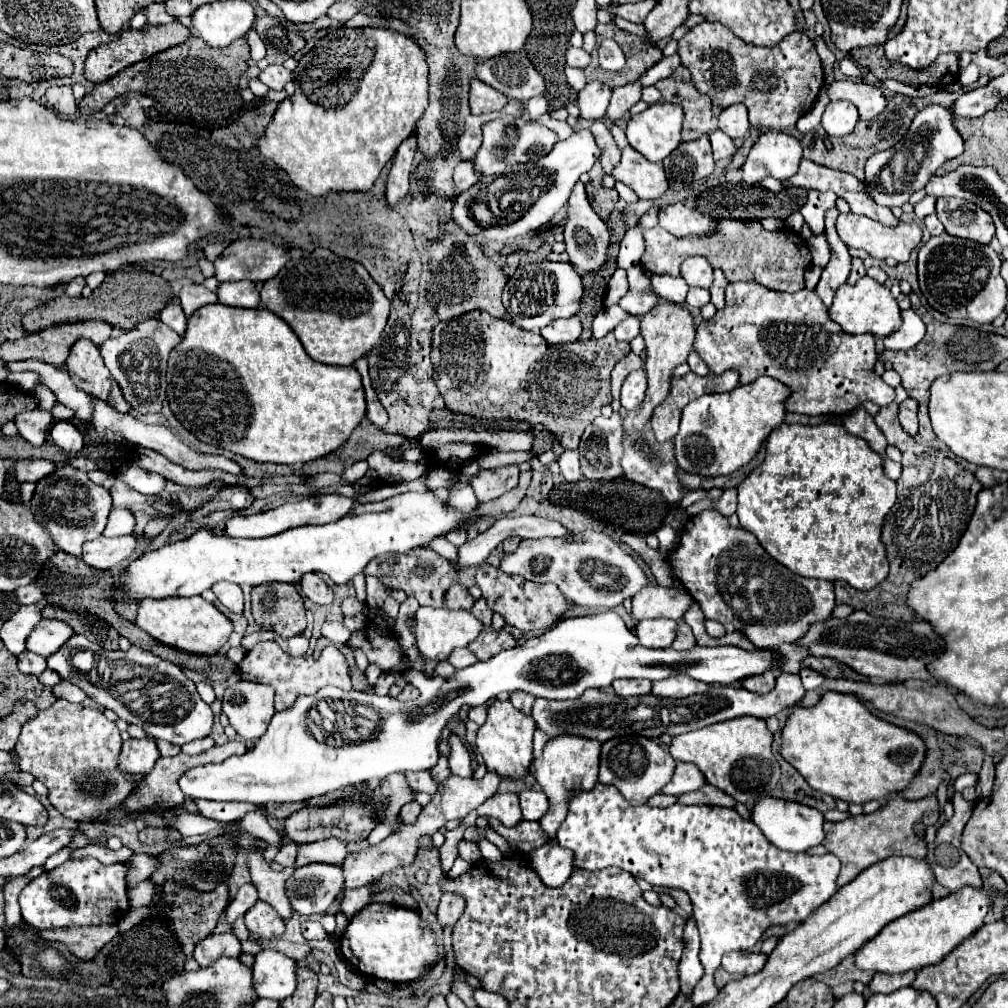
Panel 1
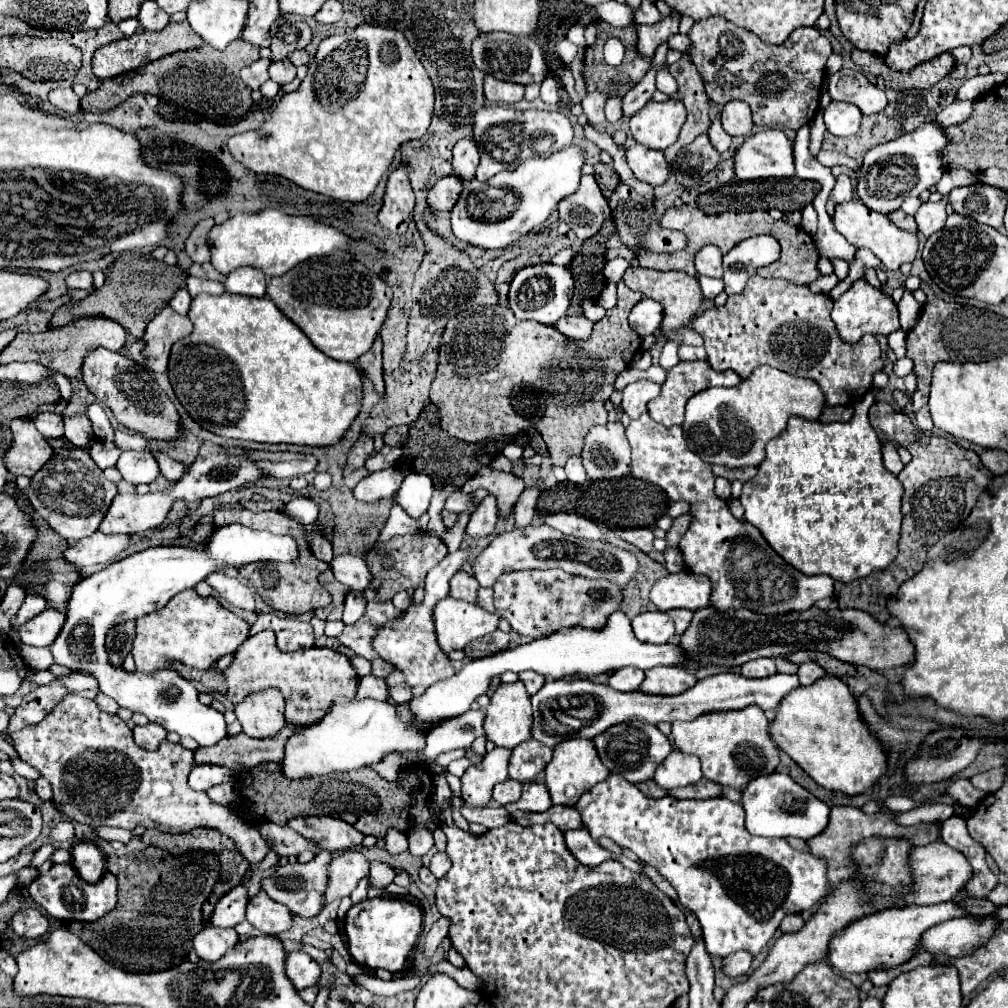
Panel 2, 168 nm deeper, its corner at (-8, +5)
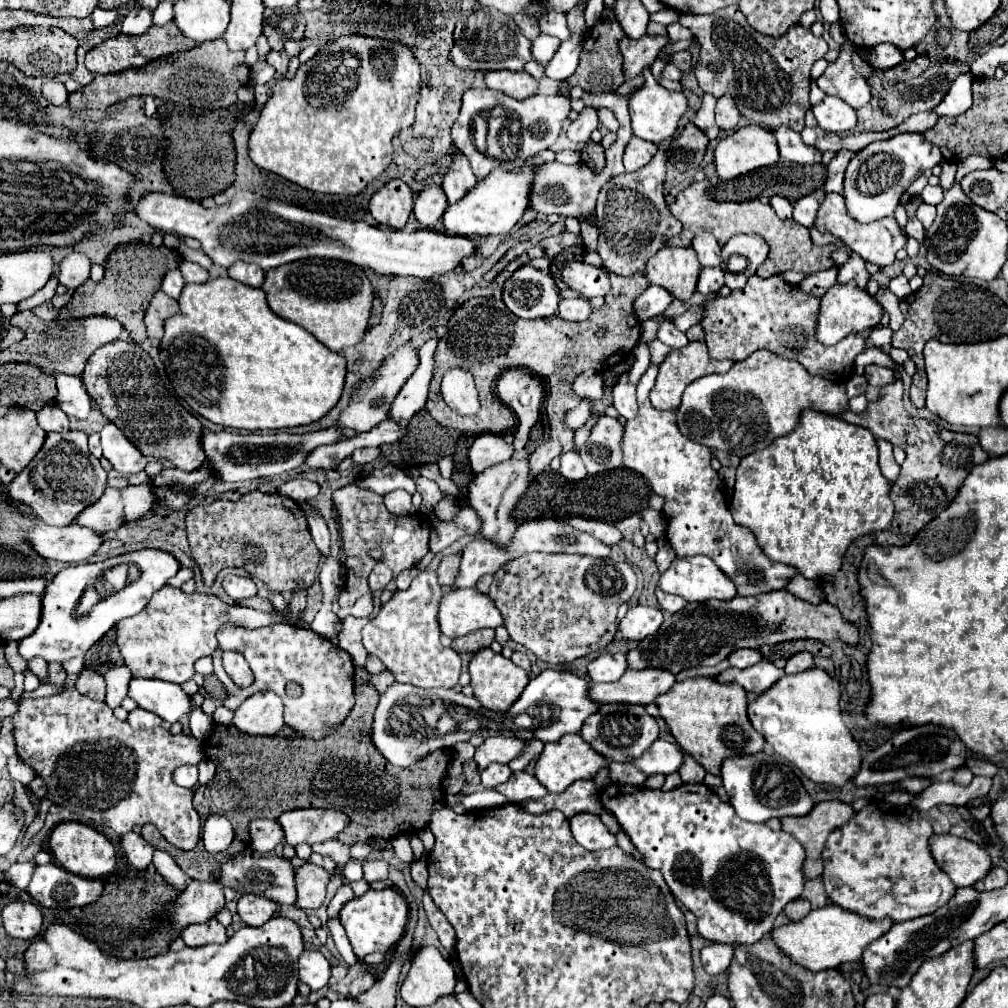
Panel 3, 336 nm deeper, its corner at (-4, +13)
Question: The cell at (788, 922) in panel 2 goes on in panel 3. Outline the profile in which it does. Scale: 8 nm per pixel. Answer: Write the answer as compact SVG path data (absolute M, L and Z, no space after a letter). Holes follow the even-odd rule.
M798 898L798 900L792 900L786 908L784 908L784 912L788 914L788 918L792 920L792 922L796 922L796 920L802 920L808 912L810 912L810 902L808 900L802 900L802 898Z

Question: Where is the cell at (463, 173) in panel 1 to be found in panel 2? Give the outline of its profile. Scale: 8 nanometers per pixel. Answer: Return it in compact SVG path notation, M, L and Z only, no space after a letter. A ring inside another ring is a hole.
M444 176L440 178L428 192L428 204L432 212L446 212L452 210L464 184L460 184L460 176Z

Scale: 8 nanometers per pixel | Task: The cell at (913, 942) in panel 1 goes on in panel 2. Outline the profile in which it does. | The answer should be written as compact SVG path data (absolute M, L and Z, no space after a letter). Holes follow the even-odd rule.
M946 900L932 906L904 906L882 910L880 914L860 918L852 922L846 930L838 932L830 942L828 964L836 966L844 974L870 972L878 968L896 968L912 958L912 952L916 952L916 944L920 944L920 936L928 928L960 916L968 916L968 912L960 908L960 904L954 900Z

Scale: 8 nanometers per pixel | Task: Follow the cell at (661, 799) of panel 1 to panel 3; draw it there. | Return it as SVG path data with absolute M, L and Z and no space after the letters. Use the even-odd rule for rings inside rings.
M610 762L610 778L614 784L632 784L632 786L644 786L646 776L640 772L636 766L620 764L620 762Z

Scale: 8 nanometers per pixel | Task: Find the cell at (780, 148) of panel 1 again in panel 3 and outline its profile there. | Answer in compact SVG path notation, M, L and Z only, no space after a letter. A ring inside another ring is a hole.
M752 124L722 138L714 148L714 166L720 180L778 162L776 138L770 130Z

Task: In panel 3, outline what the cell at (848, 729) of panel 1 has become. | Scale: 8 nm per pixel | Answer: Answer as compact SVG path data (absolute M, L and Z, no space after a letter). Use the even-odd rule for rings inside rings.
M810 668L794 676L784 674L776 684L772 684L768 692L762 692L756 700L748 702L748 720L754 726L754 730L764 736L764 740L774 748L778 756L796 764L802 770L802 774L812 782L844 786L860 768L860 746L842 722L840 684L820 668Z

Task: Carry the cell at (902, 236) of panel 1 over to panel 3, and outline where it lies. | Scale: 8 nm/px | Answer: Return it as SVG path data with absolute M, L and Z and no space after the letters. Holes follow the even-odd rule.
M826 194L824 200L820 202L818 214L814 228L820 232L828 232L840 240L844 240L844 246L848 246L852 252L856 252L860 258L866 262L872 262L876 266L888 266L894 262L894 256L900 248L906 246L906 236L898 228L894 218L882 218L872 224L856 224L848 214L846 214L846 204L842 194Z

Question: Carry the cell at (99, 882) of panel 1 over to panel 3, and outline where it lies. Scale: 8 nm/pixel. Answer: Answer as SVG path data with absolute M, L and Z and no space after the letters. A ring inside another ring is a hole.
M56 864L36 866L28 894L44 908L74 908L98 900L104 890L102 880L82 878L58 868Z

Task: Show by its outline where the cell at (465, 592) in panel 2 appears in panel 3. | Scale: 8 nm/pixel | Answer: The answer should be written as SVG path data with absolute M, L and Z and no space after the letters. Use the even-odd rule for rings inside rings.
M450 554L450 556L444 556L436 574L438 574L438 582L442 586L450 586L454 584L456 576L458 576L458 566L460 566L460 554Z

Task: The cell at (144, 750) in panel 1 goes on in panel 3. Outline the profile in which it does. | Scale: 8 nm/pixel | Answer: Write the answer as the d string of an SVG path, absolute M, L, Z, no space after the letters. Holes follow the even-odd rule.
M136 708L128 714L128 724L132 728L156 728L162 724L160 716L148 712L148 710L142 710L142 708Z

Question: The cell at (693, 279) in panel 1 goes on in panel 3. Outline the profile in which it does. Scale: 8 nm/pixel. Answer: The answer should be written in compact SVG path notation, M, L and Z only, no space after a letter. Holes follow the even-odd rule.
M708 232L696 234L696 238L692 242L692 248L696 250L698 260L700 260L702 266L720 266L720 262L722 262L722 258L720 258L720 244Z

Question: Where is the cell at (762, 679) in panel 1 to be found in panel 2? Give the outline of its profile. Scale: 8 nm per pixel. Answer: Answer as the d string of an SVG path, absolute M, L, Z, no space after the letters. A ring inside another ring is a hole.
M756 658L742 666L742 676L746 678L766 678L772 674L776 674L774 658Z

